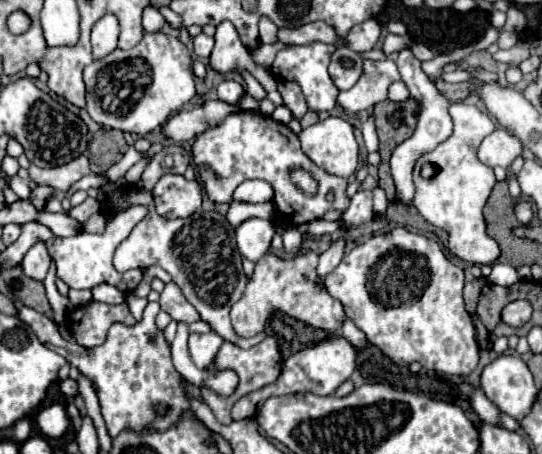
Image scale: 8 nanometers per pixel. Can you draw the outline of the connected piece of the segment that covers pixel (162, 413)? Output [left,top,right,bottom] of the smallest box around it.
[18,302,202,438]

